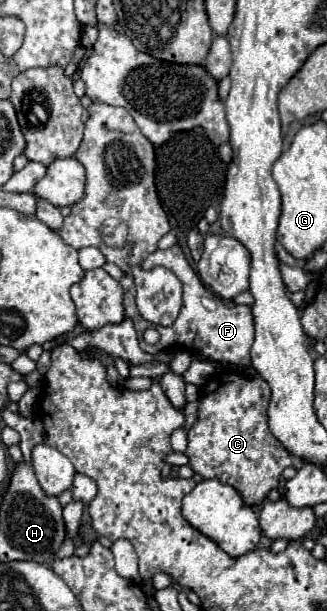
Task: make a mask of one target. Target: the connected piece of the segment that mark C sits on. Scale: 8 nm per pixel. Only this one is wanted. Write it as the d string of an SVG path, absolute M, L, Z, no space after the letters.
M218 374L202 386L198 402L200 402L198 420L188 430L188 448L184 452L188 456L188 464L202 478L218 478L224 484L230 482L228 486L238 490L244 504L248 504L248 506L262 504L266 500L268 492L278 486L280 474L286 466L300 468L304 464L300 458L288 454L288 450L272 436L272 432L268 428L266 408L270 402L270 386L266 384L264 378L260 378L260 376L242 378L238 374L222 374L222 376Z

